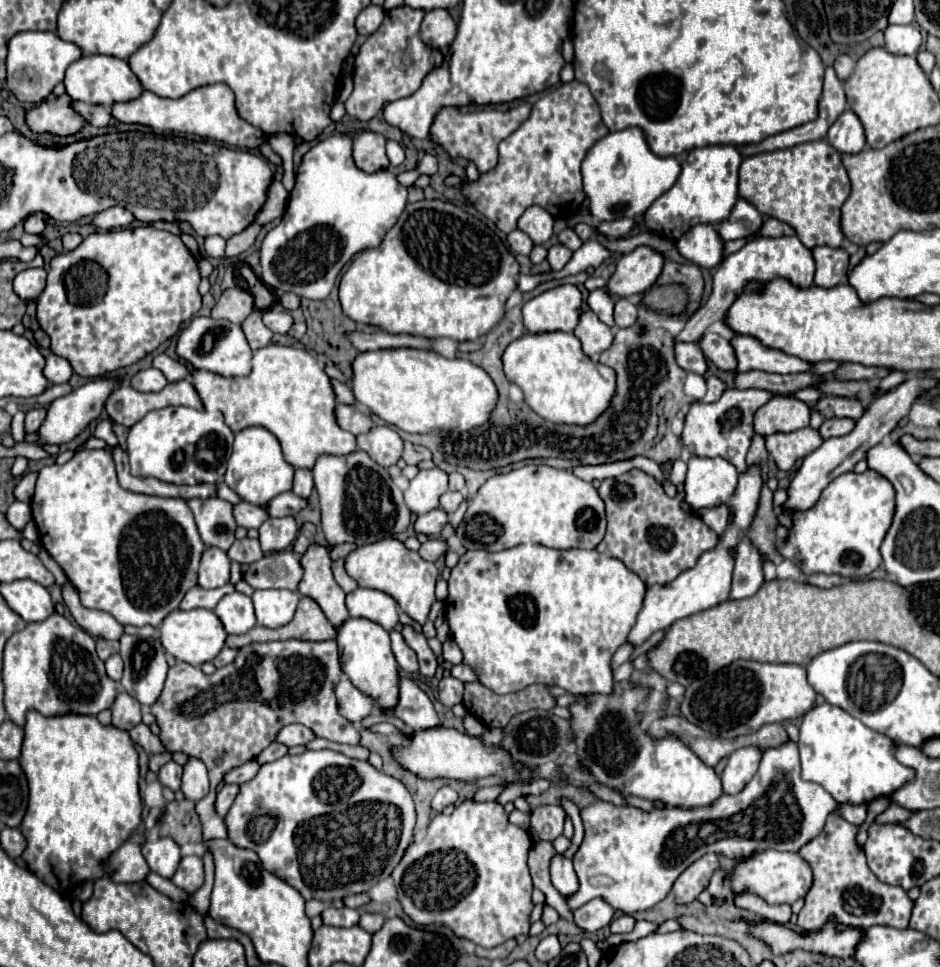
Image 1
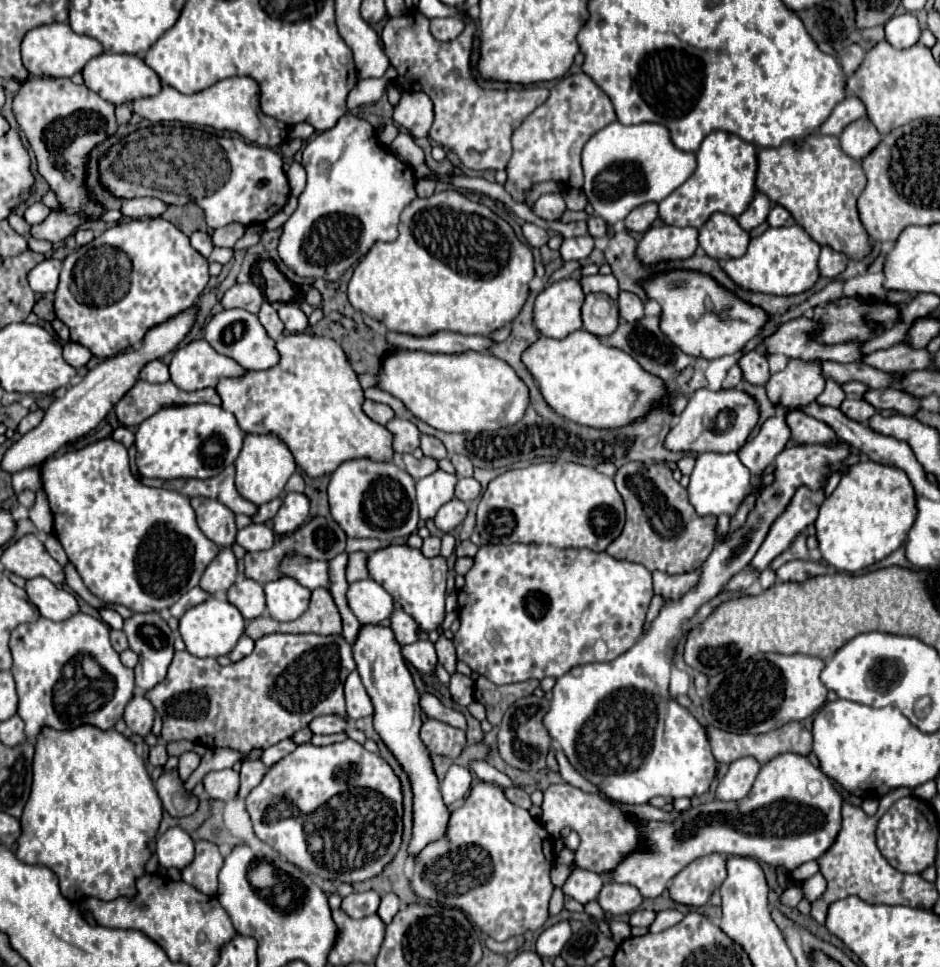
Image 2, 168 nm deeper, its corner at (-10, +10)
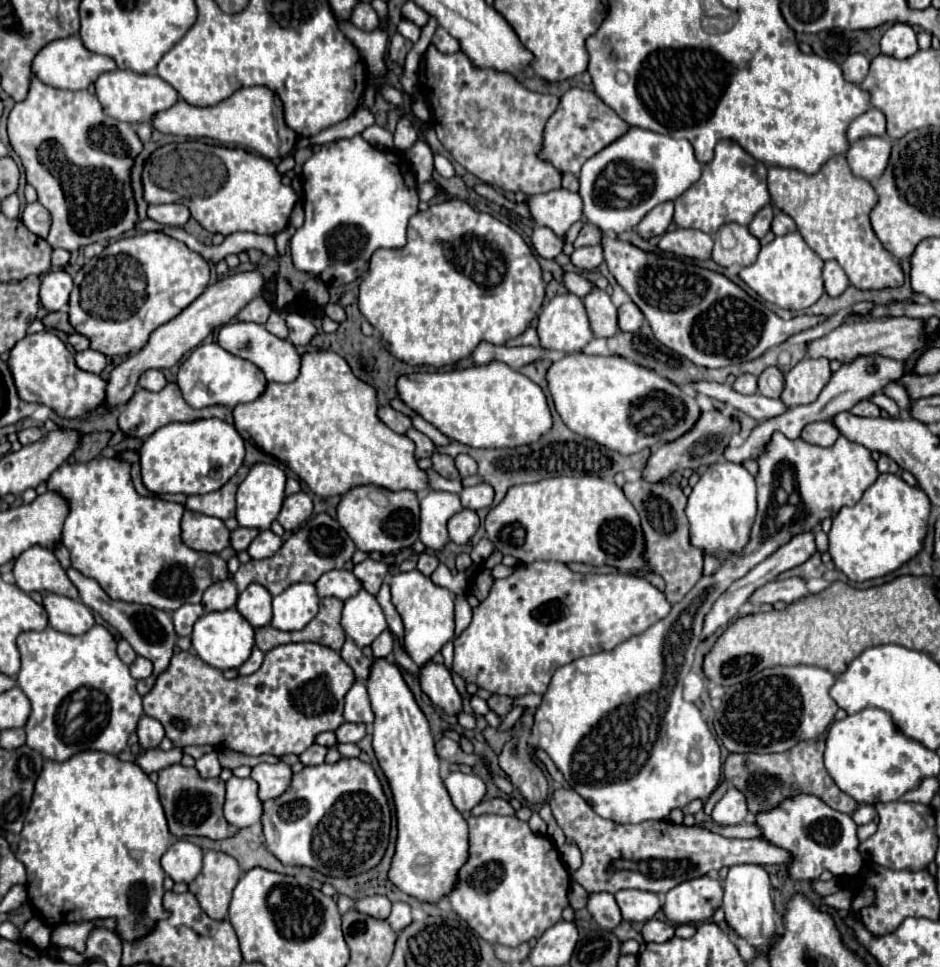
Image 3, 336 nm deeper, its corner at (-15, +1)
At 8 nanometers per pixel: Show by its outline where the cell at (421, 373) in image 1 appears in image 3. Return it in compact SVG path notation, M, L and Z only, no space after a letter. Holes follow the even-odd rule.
M505 362L453 372L409 374L397 382L401 400L451 440L473 448L517 448L537 442L553 426L547 398L535 382Z

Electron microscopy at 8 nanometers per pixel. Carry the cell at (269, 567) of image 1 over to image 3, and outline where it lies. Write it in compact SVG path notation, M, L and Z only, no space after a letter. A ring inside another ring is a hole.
M331 570L323 574L315 586L321 598L335 596L339 600L347 600L363 588L361 580L357 580L349 570Z

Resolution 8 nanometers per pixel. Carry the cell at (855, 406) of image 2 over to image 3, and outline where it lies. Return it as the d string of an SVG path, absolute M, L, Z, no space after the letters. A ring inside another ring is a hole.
M861 400L861 402L857 402L853 408L851 408L851 414L859 414L859 416L879 416L879 406L877 404L873 404L871 400Z

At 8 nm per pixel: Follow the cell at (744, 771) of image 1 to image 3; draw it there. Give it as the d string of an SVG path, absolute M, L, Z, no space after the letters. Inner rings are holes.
M731 786L725 792L725 796L715 804L711 818L717 826L741 824L747 818L747 802L745 802L743 794L739 794L739 790L735 790Z

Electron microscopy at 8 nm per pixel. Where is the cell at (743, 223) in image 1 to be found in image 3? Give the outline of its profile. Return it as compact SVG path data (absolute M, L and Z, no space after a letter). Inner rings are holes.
M771 206L761 208L761 210L755 214L753 222L749 224L751 234L757 236L757 238L763 238L763 236L769 232L769 228L771 228L771 220L773 220L773 210L771 210Z

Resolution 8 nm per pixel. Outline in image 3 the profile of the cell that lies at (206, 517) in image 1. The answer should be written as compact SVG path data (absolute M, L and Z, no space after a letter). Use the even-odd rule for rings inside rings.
M185 510L181 520L181 540L197 552L221 552L229 546L229 530L223 520Z

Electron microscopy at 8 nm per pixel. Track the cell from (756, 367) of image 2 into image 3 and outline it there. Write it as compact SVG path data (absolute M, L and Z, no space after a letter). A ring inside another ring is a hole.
M771 366L759 376L759 394L767 398L779 398L785 386L785 376L779 372L779 368Z

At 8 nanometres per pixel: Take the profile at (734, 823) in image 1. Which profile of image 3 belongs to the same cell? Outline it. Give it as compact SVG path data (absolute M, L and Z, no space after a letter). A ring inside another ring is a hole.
M799 794L799 798L783 802L783 806L779 806L779 810L771 810L771 814L757 814L755 824L763 830L765 840L775 842L775 846L783 846L791 852L795 862L791 862L787 868L797 880L819 878L823 870L829 870L835 876L855 878L863 866L863 858L857 850L857 824L853 818L829 808L823 800L811 794Z

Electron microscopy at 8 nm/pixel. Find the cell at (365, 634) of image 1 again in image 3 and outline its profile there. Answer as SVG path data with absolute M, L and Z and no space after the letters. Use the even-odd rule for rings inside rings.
M373 662L367 690L375 714L373 752L387 776L397 814L397 846L387 876L401 892L419 902L437 904L453 892L459 870L467 862L467 822L455 810L439 776L435 738L399 666L393 662Z

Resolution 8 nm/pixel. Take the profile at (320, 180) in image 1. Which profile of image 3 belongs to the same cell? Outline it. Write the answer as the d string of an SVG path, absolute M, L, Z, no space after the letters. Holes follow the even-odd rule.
M361 134L319 146L303 164L303 208L305 224L291 238L291 256L297 270L315 274L329 286L345 286L357 280L377 248L403 248L409 218L417 212L415 174L397 150L381 152L367 144Z

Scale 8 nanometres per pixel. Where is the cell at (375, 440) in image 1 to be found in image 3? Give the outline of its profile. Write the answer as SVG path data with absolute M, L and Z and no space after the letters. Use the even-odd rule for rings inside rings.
M411 428L411 430L407 430L407 436L415 442L415 446L417 446L417 450L415 450L415 456L417 458L427 458L427 456L431 456L437 448L435 448L435 444L425 436L425 434L421 434L419 430L415 430L415 428Z

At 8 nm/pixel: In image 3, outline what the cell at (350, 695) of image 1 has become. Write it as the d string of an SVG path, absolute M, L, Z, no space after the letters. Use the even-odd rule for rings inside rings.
M355 682L345 694L343 716L347 722L363 722L363 724L373 722L373 710L371 710L367 688L363 682Z

